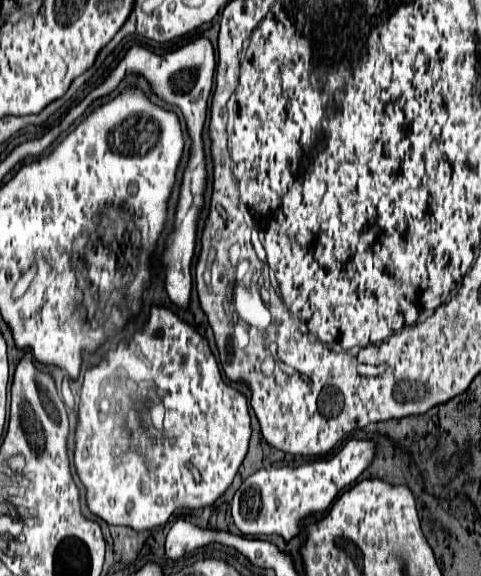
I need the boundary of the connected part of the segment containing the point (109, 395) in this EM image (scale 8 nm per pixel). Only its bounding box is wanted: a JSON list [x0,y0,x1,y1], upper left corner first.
[73,304,251,532]

